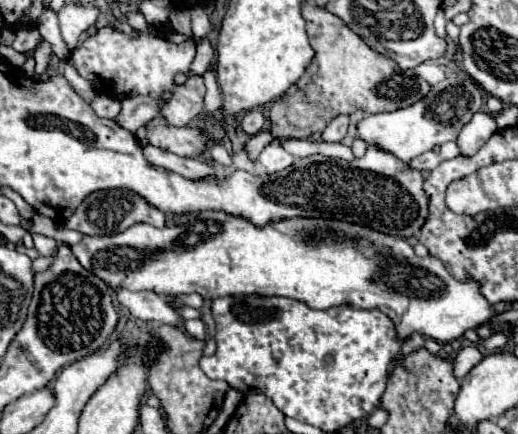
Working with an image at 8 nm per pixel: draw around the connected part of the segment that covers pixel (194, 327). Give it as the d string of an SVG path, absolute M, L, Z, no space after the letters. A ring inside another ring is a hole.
M190 319L190 321L186 321L186 331L188 331L192 337L196 337L196 339L204 339L206 327L204 327L204 323L202 323L200 319Z

